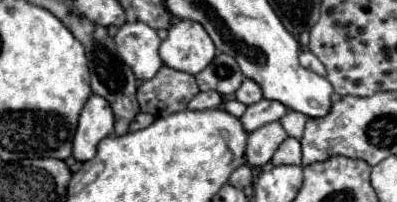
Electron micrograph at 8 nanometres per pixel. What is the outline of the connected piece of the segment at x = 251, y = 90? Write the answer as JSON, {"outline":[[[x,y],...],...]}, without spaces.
{"outline":[[[243,79],[239,91],[235,93],[235,99],[245,103],[245,105],[253,105],[253,103],[263,99],[263,91],[261,91],[261,87],[253,79]]]}

